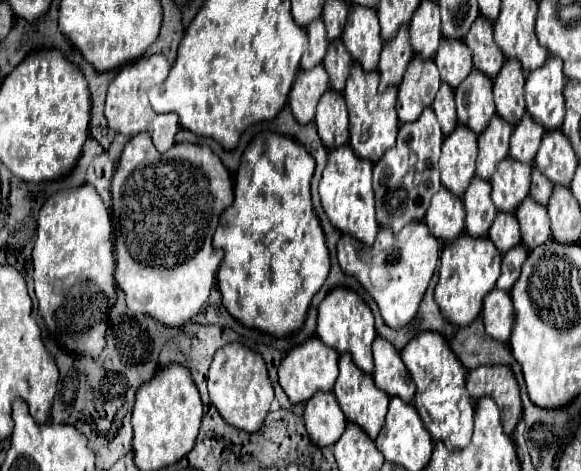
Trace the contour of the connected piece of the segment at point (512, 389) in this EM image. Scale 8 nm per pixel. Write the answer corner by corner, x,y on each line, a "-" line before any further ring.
482,365
468,373
466,387
472,399
490,395
492,399
512,399
512,431
522,415
520,389
508,365

